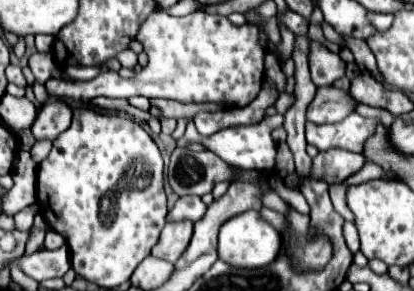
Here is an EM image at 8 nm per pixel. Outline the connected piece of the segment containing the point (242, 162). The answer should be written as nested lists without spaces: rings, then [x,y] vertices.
[[[275,114],[273,116],[265,116],[262,121],[255,125],[239,125],[239,127],[227,127],[223,131],[217,131],[211,137],[201,137],[197,133],[192,118],[188,119],[185,135],[177,141],[177,147],[187,147],[189,143],[201,143],[205,149],[213,151],[219,157],[227,157],[227,163],[233,167],[245,170],[272,170],[275,167],[275,153],[277,153],[277,145],[271,137],[271,131],[280,127],[284,123],[284,115]]]

